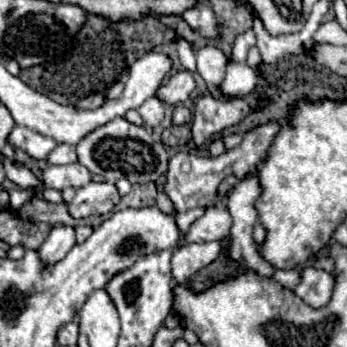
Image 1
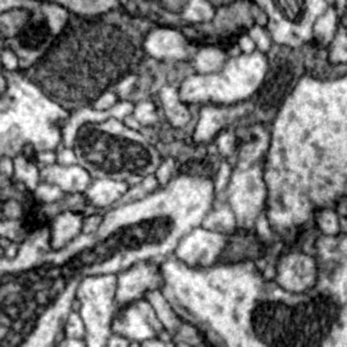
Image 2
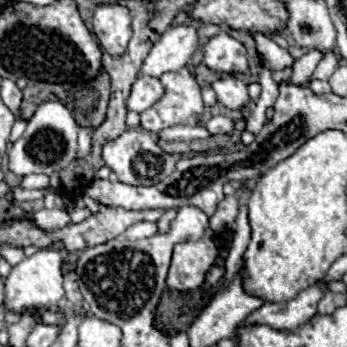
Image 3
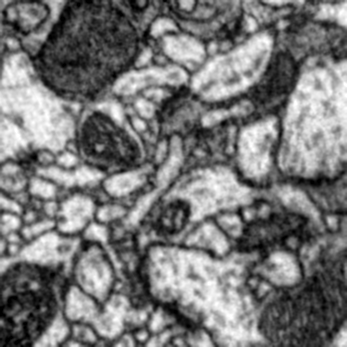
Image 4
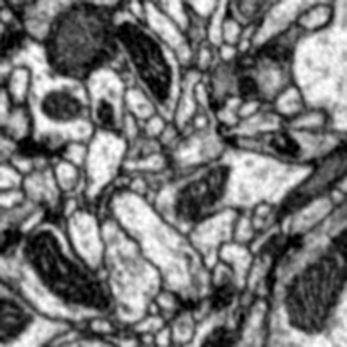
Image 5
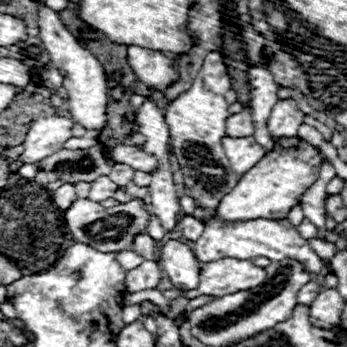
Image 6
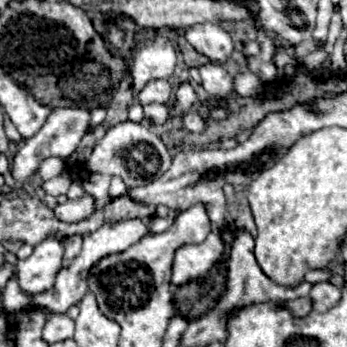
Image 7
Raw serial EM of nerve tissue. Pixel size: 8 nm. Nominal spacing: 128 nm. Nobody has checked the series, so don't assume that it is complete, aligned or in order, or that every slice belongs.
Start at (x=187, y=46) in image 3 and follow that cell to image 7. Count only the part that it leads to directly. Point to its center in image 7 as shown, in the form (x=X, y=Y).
(x=158, y=59)

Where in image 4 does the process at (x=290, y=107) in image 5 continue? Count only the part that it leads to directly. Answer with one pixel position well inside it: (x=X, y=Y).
(x=258, y=139)

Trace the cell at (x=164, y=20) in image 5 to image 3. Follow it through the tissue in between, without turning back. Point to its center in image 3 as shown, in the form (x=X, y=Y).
(x=230, y=91)

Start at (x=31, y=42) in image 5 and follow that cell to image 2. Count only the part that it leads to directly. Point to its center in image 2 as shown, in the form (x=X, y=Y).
(x=24, y=116)

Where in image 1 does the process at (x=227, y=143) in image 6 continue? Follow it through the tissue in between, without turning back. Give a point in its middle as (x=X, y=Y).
(x=191, y=258)

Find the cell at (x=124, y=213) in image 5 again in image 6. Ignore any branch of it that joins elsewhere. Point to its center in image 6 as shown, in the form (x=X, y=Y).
(x=270, y=188)

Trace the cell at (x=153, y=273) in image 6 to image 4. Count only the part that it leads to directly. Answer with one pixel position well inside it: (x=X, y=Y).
(x=67, y=160)

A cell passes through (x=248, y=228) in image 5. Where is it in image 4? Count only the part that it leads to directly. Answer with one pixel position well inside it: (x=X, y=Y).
(x=232, y=224)

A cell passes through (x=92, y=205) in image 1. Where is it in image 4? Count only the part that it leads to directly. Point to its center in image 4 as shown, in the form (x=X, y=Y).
(x=127, y=184)

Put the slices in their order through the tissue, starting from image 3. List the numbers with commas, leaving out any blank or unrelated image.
3, 7, 1, 2, 4, 6, 5

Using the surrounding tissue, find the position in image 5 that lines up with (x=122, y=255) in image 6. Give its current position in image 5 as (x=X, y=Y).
(x=84, y=143)

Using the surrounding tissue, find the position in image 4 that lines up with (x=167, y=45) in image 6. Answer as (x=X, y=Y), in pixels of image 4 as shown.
(x=297, y=136)

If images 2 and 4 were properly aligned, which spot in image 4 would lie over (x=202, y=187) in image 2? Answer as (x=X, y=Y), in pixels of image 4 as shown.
(x=204, y=188)

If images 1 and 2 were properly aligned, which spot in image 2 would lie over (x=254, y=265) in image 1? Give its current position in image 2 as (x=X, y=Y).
(x=256, y=262)

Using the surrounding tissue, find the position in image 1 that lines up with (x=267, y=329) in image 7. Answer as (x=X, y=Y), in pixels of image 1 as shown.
(x=260, y=325)

